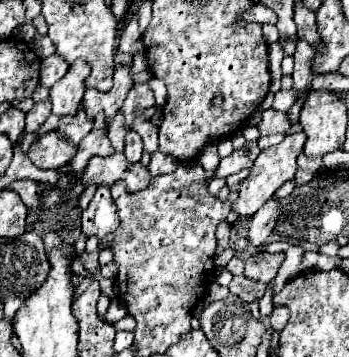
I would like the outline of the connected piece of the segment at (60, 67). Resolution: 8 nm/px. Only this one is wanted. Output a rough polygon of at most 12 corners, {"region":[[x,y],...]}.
{"region":[[51,55],[41,61],[41,85],[53,87],[67,73],[65,61]]}

